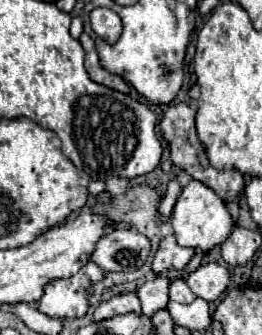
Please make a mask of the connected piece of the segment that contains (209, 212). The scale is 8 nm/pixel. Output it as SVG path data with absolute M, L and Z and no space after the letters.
M190 179L188 185L182 187L182 193L172 209L170 223L174 227L174 235L176 235L178 243L182 247L196 247L196 249L202 249L204 253L210 251L212 247L220 245L222 239L226 239L226 235L230 235L230 231L234 227L226 203L210 187L206 187L204 183L196 181L196 179Z

